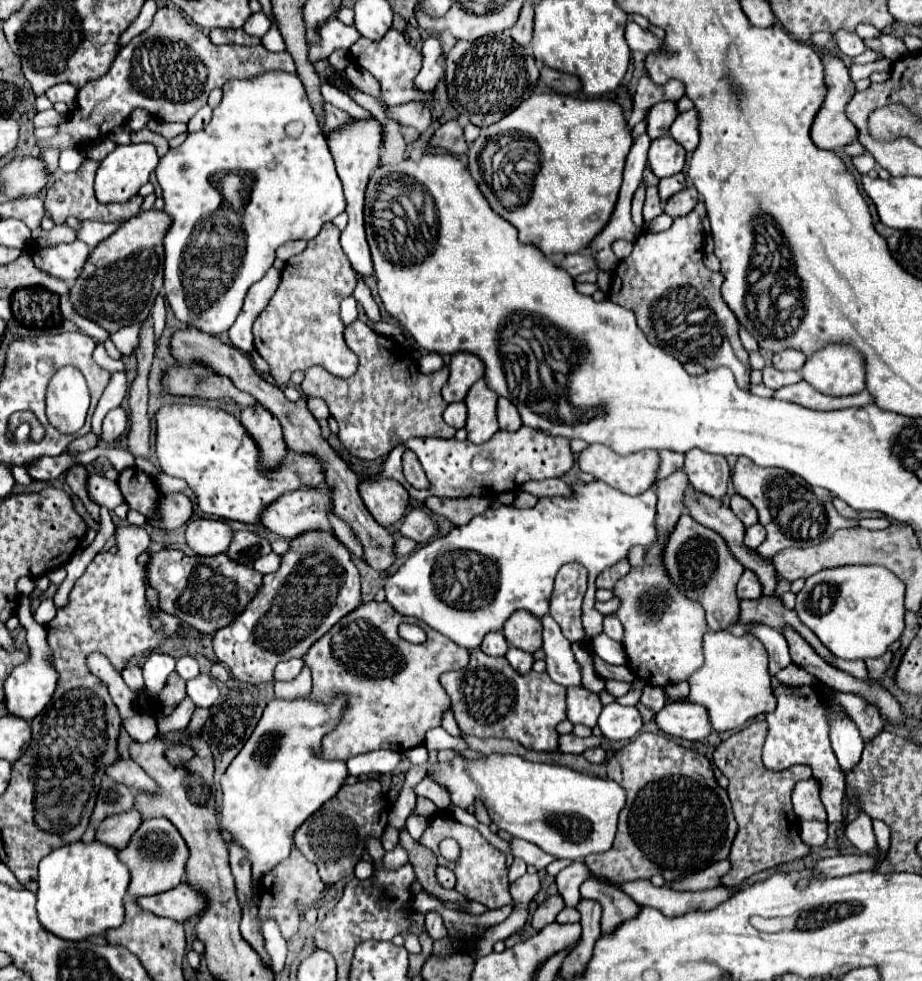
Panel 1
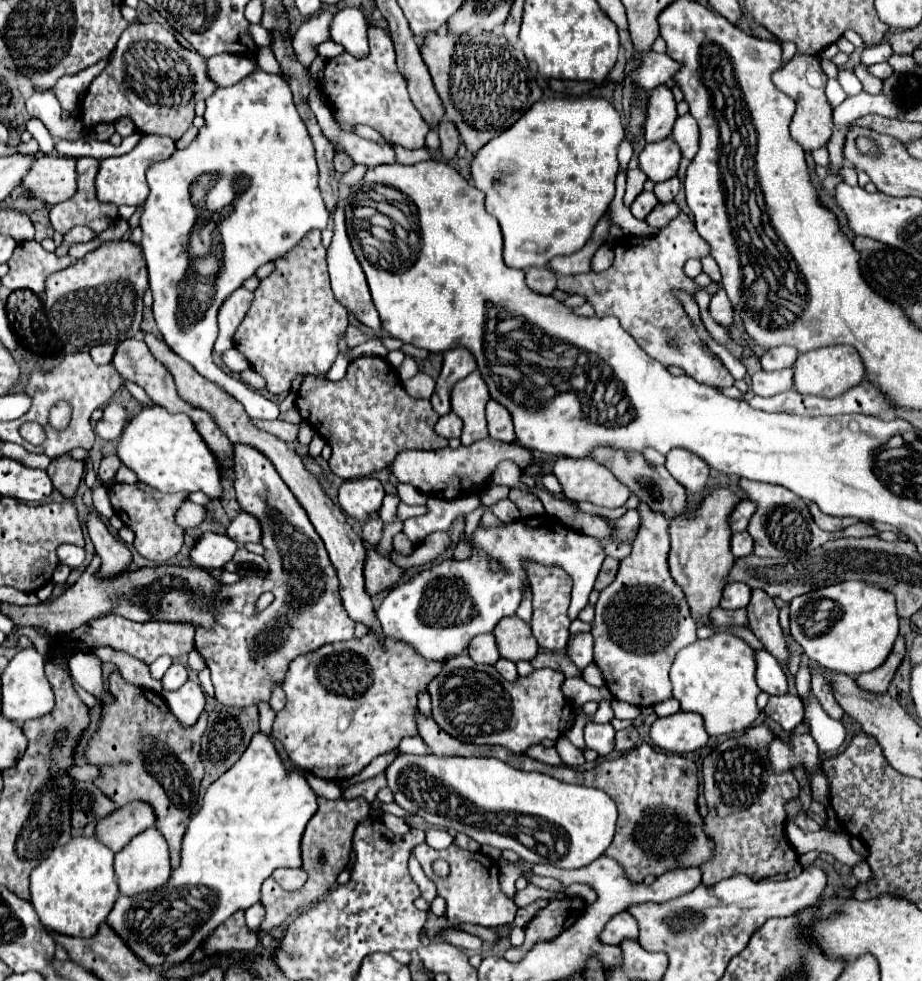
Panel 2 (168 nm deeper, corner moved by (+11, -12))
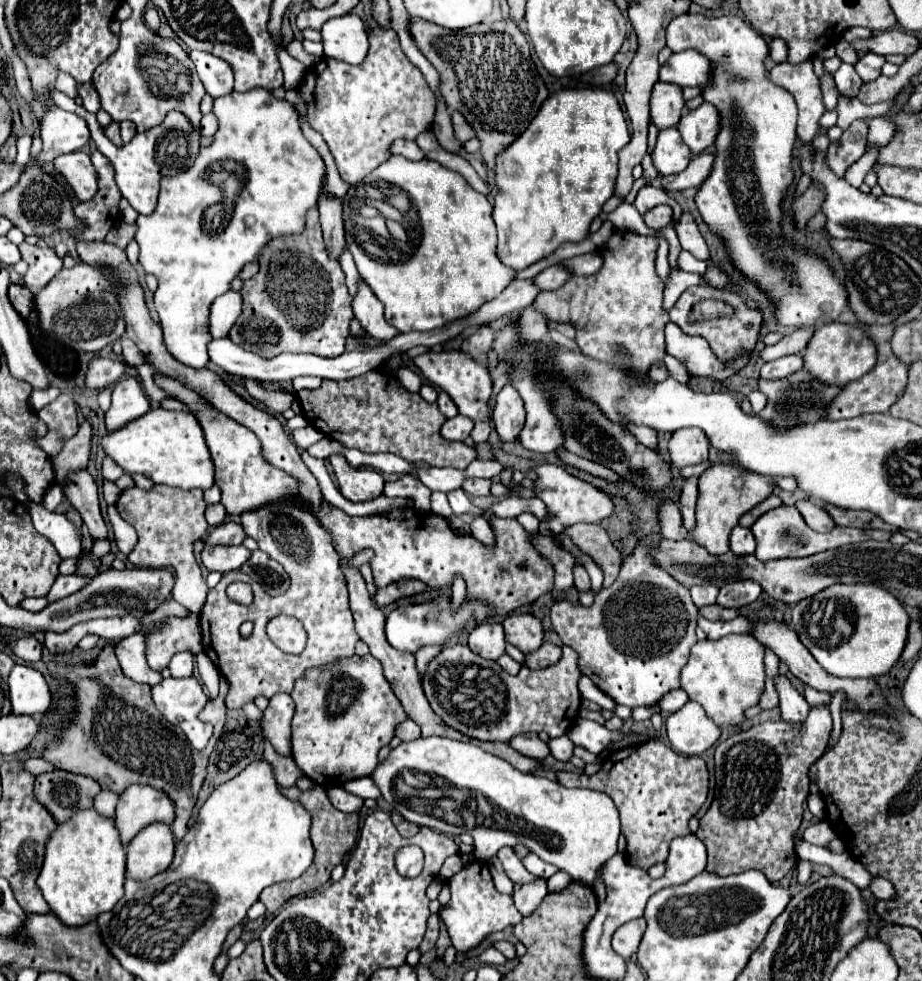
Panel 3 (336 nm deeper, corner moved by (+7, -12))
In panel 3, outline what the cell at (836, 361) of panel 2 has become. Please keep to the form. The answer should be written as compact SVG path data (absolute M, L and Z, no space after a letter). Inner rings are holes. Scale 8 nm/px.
M826 323L818 327L802 353L804 369L814 375L814 379L822 379L826 385L844 387L862 375L866 375L876 365L876 347L868 339L868 335L850 323Z

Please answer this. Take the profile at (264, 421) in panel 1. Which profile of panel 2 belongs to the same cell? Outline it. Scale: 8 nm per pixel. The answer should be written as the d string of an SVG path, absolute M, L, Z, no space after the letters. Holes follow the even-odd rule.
M236 445L236 501L244 513L250 513L258 519L262 527L262 545L270 547L270 579L264 581L256 577L248 583L248 587L222 585L216 591L214 599L214 625L212 629L198 627L196 629L196 651L204 657L208 669L212 671L212 683L216 689L216 699L228 707L248 707L258 705L260 701L268 701L272 697L272 689L276 683L284 681L288 671L288 663L304 653L316 651L326 643L350 641L354 637L354 621L346 615L342 607L342 599L338 595L338 577L332 569L332 563L322 547L322 539L314 531L304 507L292 495L288 485L280 479L274 465L254 447ZM270 591L274 593L274 603L270 605L270 613L254 613L254 605L258 597Z

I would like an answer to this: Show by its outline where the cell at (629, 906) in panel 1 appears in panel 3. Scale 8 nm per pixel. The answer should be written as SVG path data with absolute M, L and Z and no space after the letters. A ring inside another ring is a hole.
M642 917L634 919L634 921L628 921L622 927L618 927L614 937L612 937L614 951L620 953L624 959L630 959L630 955L636 953L636 949L640 945L644 929L646 929L646 921Z

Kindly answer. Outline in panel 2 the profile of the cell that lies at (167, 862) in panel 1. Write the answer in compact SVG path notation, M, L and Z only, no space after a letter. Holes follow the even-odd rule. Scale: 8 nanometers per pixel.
M156 827L138 833L122 851L116 853L114 871L122 895L138 895L142 891L154 891L154 887L166 885L170 877L170 855L166 841L162 839L162 833L158 833Z

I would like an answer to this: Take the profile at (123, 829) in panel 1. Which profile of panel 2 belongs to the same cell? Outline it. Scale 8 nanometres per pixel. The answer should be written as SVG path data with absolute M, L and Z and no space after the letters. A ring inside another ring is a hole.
M132 801L118 807L96 825L96 837L114 853L118 853L134 835L156 823L154 809L144 801Z

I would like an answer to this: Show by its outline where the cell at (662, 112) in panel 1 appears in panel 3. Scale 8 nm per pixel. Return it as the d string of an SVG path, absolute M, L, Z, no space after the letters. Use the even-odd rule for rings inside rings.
M658 81L652 89L652 123L658 129L668 129L674 127L684 111L684 99L682 99L682 89L672 83L662 83Z

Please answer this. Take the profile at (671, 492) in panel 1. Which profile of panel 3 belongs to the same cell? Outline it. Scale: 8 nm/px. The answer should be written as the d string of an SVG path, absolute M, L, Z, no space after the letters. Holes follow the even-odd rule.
M658 533L646 535L638 541L636 549L624 559L618 579L612 587L602 589L594 597L592 607L574 607L568 601L554 603L550 609L550 619L560 633L564 645L570 645L578 651L578 669L592 677L594 685L600 687L608 697L612 697L620 705L628 707L652 707L666 693L680 687L680 669L688 661L690 647L696 643L696 617L698 609L692 603L690 587L678 583L668 571L662 571L658 563L654 563L652 549L656 549L662 537Z

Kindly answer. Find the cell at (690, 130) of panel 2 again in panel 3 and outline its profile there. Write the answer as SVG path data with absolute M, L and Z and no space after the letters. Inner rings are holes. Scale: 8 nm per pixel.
M702 103L698 109L682 115L678 131L684 143L690 147L690 151L694 155L700 155L714 143L718 133L718 123L720 123L718 111L710 103Z

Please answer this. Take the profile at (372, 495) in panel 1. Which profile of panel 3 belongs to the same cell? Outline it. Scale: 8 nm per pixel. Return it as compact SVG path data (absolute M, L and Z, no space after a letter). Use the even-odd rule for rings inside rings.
M330 455L328 461L332 463L332 469L336 473L340 493L346 499L350 499L354 503L362 503L362 501L372 501L372 499L382 495L384 479L378 471L374 471L374 469L352 469L346 463L344 455Z

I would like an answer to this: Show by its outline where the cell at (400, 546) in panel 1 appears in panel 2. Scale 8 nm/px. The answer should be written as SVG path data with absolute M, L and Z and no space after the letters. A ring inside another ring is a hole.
M398 533L394 537L394 551L402 553L402 555L410 555L412 549L414 549L414 543L410 543L410 539L406 539L404 533Z

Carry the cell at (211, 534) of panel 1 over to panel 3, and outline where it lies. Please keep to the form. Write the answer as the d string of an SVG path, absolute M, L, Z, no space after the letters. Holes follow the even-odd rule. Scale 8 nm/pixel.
M214 545L202 549L202 563L208 571L228 573L240 569L250 557L250 551L244 545L228 547L228 545Z

